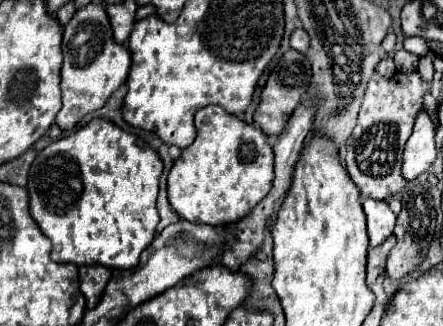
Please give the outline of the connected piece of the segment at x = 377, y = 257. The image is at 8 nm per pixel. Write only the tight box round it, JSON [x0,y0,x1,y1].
[367,236,395,284]

